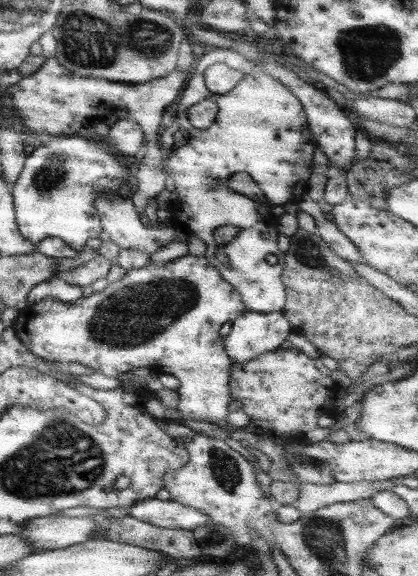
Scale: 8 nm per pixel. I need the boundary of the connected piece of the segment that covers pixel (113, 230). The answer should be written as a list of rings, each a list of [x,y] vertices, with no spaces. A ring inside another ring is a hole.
[[[118,190],[100,193],[94,199],[94,208],[96,209],[102,231],[107,234],[109,241],[117,245],[120,250],[129,248],[133,251],[144,251],[150,255],[176,239],[176,226],[164,228],[143,226],[141,220],[139,221],[139,213],[136,212],[130,198],[123,198]]]

